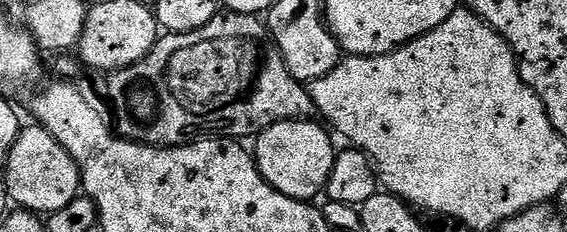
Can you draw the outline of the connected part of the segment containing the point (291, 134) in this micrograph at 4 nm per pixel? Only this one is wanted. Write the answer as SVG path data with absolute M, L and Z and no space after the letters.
M315 119L279 121L254 138L255 166L273 188L281 191L281 195L310 202L315 199L311 197L317 196L318 193L320 196L326 190L327 180L333 171L337 146L331 142L330 136L332 137L332 134Z

